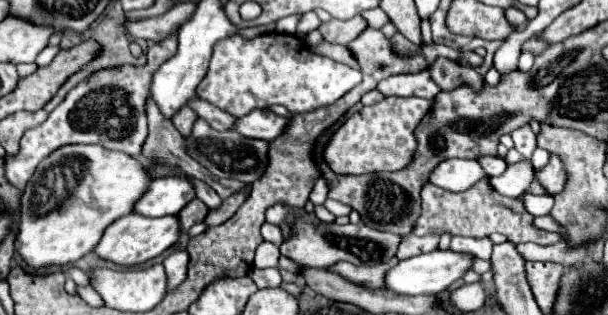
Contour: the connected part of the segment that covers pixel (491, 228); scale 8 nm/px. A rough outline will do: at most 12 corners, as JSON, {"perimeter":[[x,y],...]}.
{"perimeter":[[490,178],[468,192],[422,188],[414,234],[490,236],[556,244],[520,198]]}

